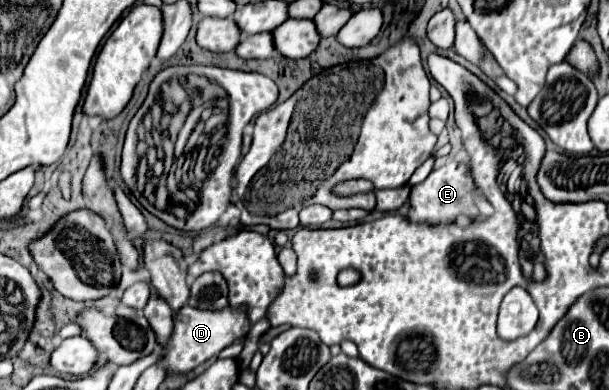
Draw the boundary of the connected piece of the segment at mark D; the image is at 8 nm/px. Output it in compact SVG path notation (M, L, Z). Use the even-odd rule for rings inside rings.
M183 306L183 310L179 310L179 314L175 316L173 336L163 348L163 356L165 356L163 366L169 370L169 374L189 372L199 364L203 364L205 360L217 356L229 344L245 338L249 328L251 328L251 322L247 316L247 308L225 306L221 310L199 310L199 308Z

